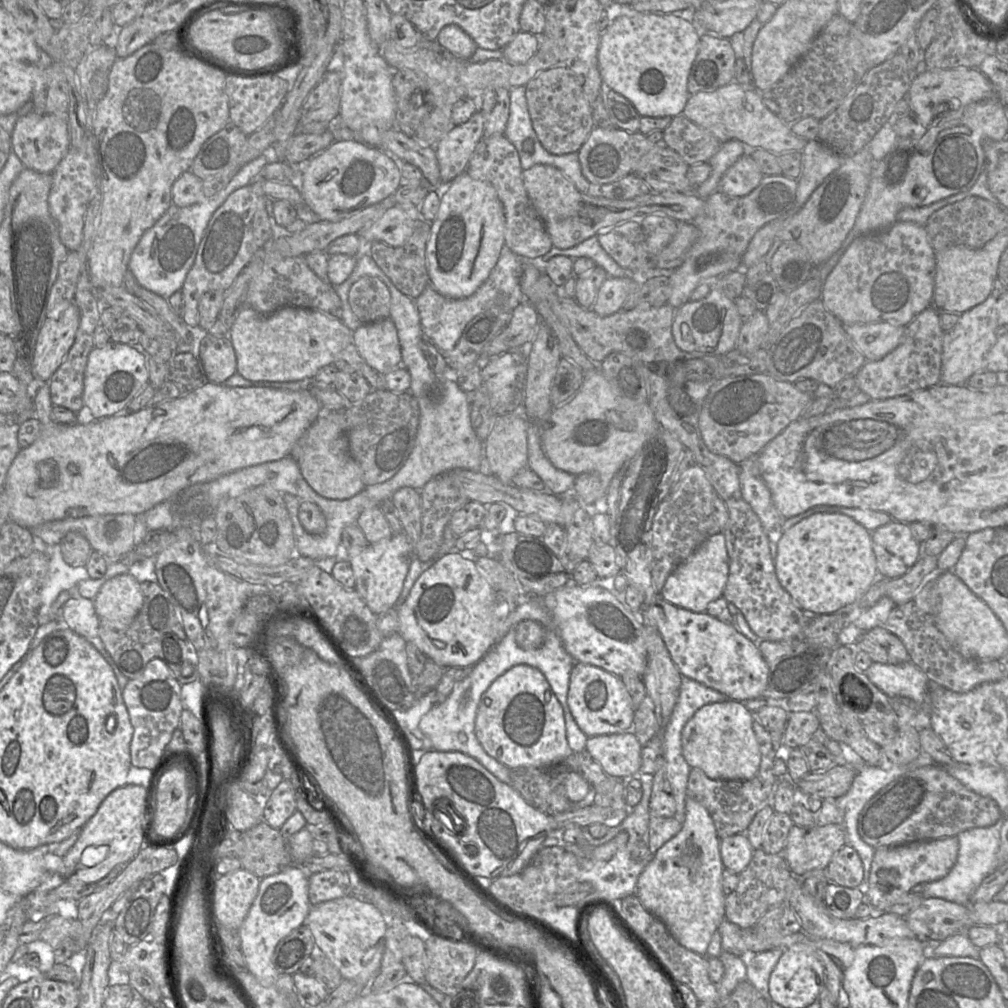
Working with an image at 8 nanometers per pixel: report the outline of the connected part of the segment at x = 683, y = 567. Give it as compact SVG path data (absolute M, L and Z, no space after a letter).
M723 531L707 538L695 552L668 576L660 597L694 613L705 612L710 602L723 596L728 579L729 557Z

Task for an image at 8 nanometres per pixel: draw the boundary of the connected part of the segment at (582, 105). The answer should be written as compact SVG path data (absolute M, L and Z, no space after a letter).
M566 66L552 67L539 72L525 88L532 125L543 147L554 155L577 152L595 125L592 107L575 73Z

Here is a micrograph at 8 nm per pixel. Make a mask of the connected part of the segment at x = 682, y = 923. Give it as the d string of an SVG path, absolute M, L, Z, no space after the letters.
M687 796L682 829L657 850L639 875L635 890L642 905L665 924L679 944L702 956L706 956L713 934L725 919L719 842L707 809Z

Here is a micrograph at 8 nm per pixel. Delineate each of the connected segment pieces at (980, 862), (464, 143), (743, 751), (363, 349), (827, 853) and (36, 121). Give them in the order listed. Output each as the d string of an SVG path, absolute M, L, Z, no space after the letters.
M1002 817L992 826L971 828L960 832L956 837L959 841L957 860L949 873L943 878L916 885L912 892L919 893L923 898L941 898L961 905L968 905L970 896L999 865L1000 832L1004 821Z
M476 111L468 121L456 125L434 146L444 186L466 172L470 158L483 138L483 129L483 115Z
M732 699L698 709L682 730L682 753L691 768L701 769L709 778L749 780L759 770L761 754L752 723L755 713Z
M389 317L362 324L352 332L352 341L361 357L378 373L385 375L402 366L397 329Z
M793 825L782 852L790 871L801 877L815 869L826 870L833 856L846 844L843 825L800 827Z
M32 111L21 116L11 134L12 150L25 168L52 173L70 147L67 114L37 114Z

